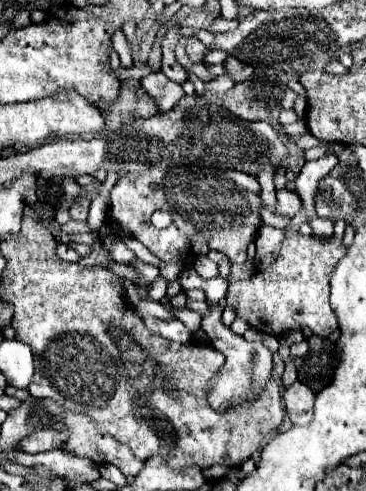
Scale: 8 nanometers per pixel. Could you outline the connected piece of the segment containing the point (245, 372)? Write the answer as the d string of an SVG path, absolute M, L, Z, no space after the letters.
M211 305L211 313L203 317L203 331L211 337L215 349L219 349L225 355L223 367L209 381L209 391L207 391L209 405L215 411L227 411L231 407L251 401L271 375L271 369L273 369L271 351L261 341L245 341L241 335L235 335L229 327L225 327L221 323L221 309L217 305Z

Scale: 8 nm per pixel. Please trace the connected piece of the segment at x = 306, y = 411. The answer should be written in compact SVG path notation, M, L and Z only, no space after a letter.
M293 383L291 387L285 389L283 399L285 399L285 411L287 411L287 415L289 415L293 425L311 423L315 393L307 385Z

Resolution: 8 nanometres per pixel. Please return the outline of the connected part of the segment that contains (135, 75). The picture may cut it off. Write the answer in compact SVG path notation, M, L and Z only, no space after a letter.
M145 64L141 68L132 67L132 68L123 68L117 71L117 77L121 79L121 81L125 81L125 79L137 79L141 80L152 72L152 67L148 64Z

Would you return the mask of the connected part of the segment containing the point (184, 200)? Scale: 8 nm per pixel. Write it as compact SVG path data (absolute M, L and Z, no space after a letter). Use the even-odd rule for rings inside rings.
M153 167L145 173L127 173L115 183L111 189L109 219L117 227L129 229L129 233L163 263L183 263L183 251L191 249L191 237L195 233L203 235L209 249L225 253L231 263L245 263L247 247L259 229L255 223L261 223L259 193L261 187L255 177L233 169L173 167L165 173ZM155 211L169 211L173 215L171 225L165 229L153 227L151 215Z

